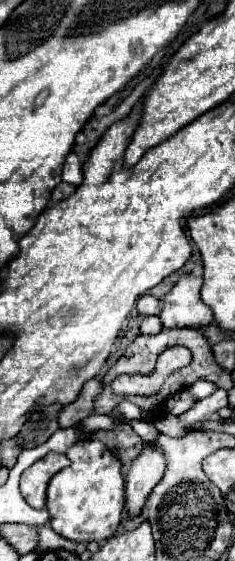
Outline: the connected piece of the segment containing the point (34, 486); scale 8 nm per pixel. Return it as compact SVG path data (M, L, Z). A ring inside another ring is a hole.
M48 453L46 457L38 459L34 465L30 465L22 477L20 477L20 491L28 505L34 509L42 509L46 503L46 487L54 473L68 467L70 461L62 453Z

